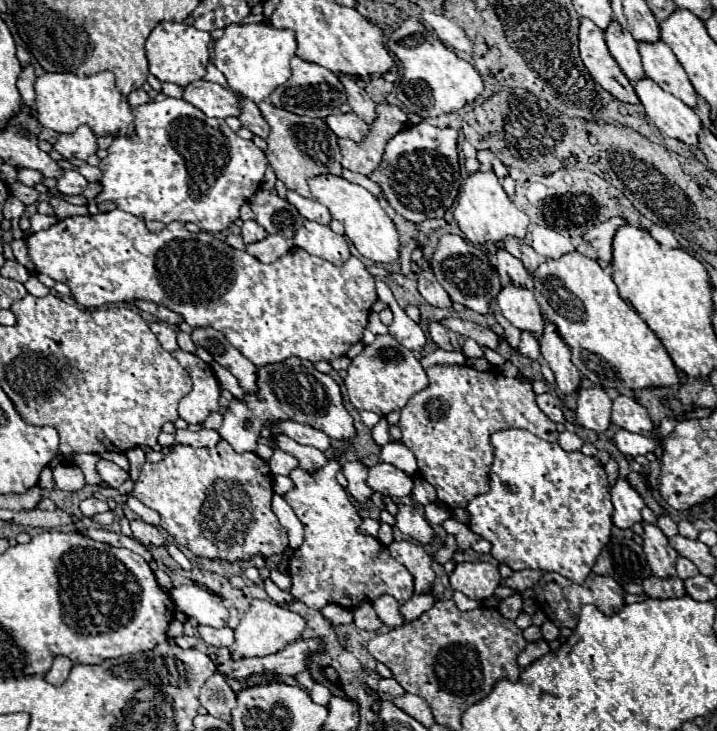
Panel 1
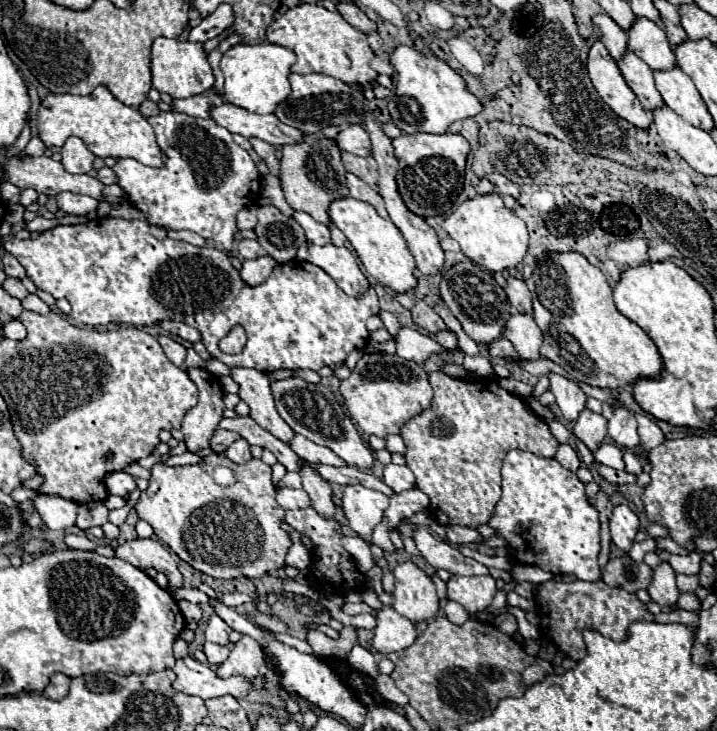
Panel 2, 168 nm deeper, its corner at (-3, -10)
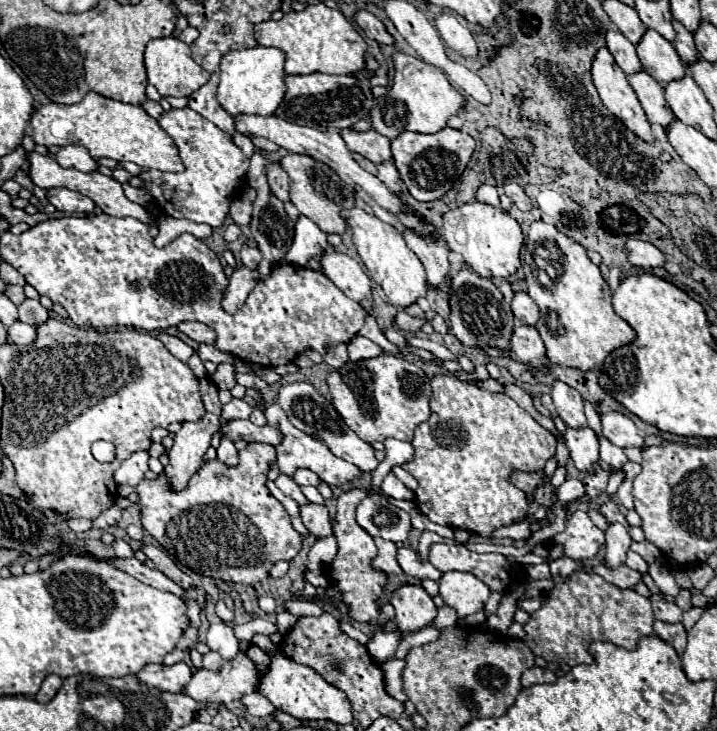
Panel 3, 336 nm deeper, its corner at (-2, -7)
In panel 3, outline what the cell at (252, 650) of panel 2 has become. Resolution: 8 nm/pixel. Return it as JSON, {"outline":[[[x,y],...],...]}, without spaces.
{"outline":[[[239,653],[235,659],[225,661],[221,671],[195,671],[181,693],[205,705],[219,705],[219,699],[241,699],[257,691],[257,687],[259,677],[255,663],[245,653]]]}

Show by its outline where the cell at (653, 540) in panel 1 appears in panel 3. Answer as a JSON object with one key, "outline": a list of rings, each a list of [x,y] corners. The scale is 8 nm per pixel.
{"outline":[[[653,595],[653,597],[651,597],[651,605],[653,605],[653,615],[655,615],[655,619],[665,621],[665,623],[679,623],[679,621],[681,621],[683,611],[681,611],[675,603],[667,603],[667,601],[663,601],[661,597]]]}

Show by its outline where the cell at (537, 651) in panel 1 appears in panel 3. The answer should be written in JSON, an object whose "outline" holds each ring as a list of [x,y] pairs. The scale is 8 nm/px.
{"outline":[[[531,667],[523,673],[521,677],[521,685],[523,687],[531,687],[531,685],[537,685],[537,683],[553,683],[557,677],[555,673],[551,673],[549,669],[541,669],[541,667]]]}

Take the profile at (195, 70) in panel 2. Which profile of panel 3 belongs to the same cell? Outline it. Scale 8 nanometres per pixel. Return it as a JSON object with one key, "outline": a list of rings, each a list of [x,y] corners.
{"outline":[[[163,37],[153,39],[145,47],[145,69],[147,69],[147,81],[163,95],[163,97],[189,97],[193,91],[197,91],[201,85],[209,81],[209,73],[205,73],[193,59],[191,49],[187,43],[179,41],[177,37]]]}

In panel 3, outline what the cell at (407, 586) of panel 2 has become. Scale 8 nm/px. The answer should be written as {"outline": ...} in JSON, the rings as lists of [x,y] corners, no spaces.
{"outline":[[[403,585],[393,593],[391,605],[397,611],[395,623],[397,629],[407,631],[419,631],[433,623],[437,617],[437,607],[433,605],[433,599],[427,595],[427,591],[421,585]]]}

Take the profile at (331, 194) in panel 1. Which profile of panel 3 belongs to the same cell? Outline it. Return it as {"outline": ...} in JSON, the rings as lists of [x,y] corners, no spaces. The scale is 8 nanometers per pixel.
{"outline":[[[357,207],[343,211],[343,217],[347,219],[347,223],[353,231],[353,243],[357,247],[365,267],[369,269],[373,287],[385,303],[389,303],[397,309],[405,309],[405,307],[413,305],[419,297],[425,297],[427,279],[423,275],[423,265],[419,263],[417,255],[405,245],[403,235],[399,231],[395,231],[395,227],[375,219],[375,215],[369,215]]]}

